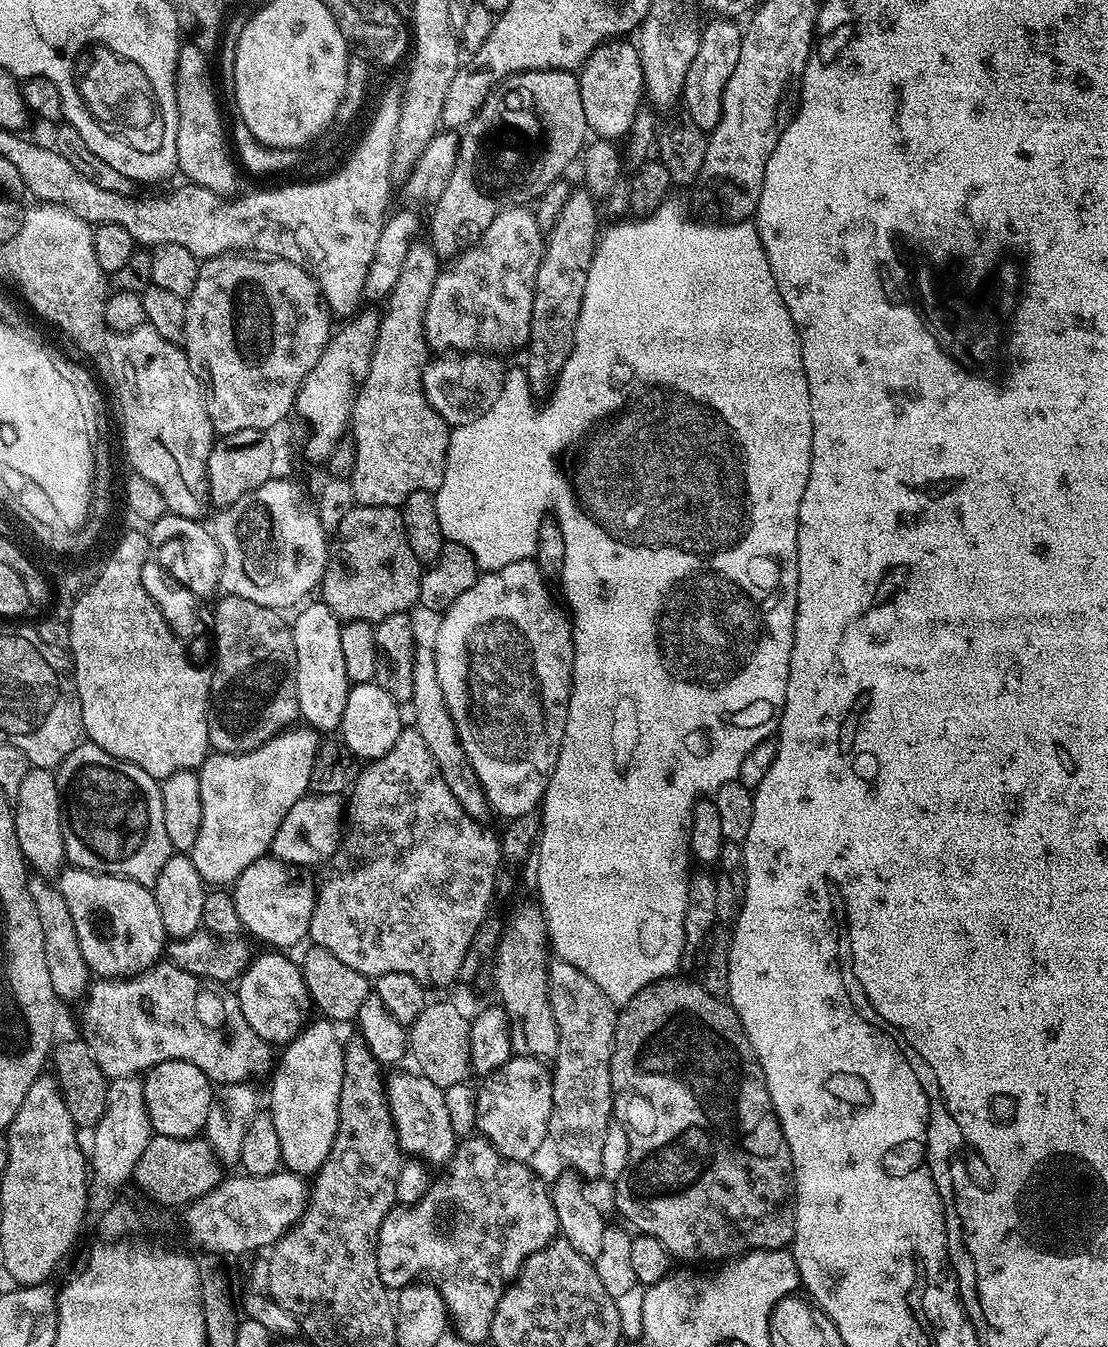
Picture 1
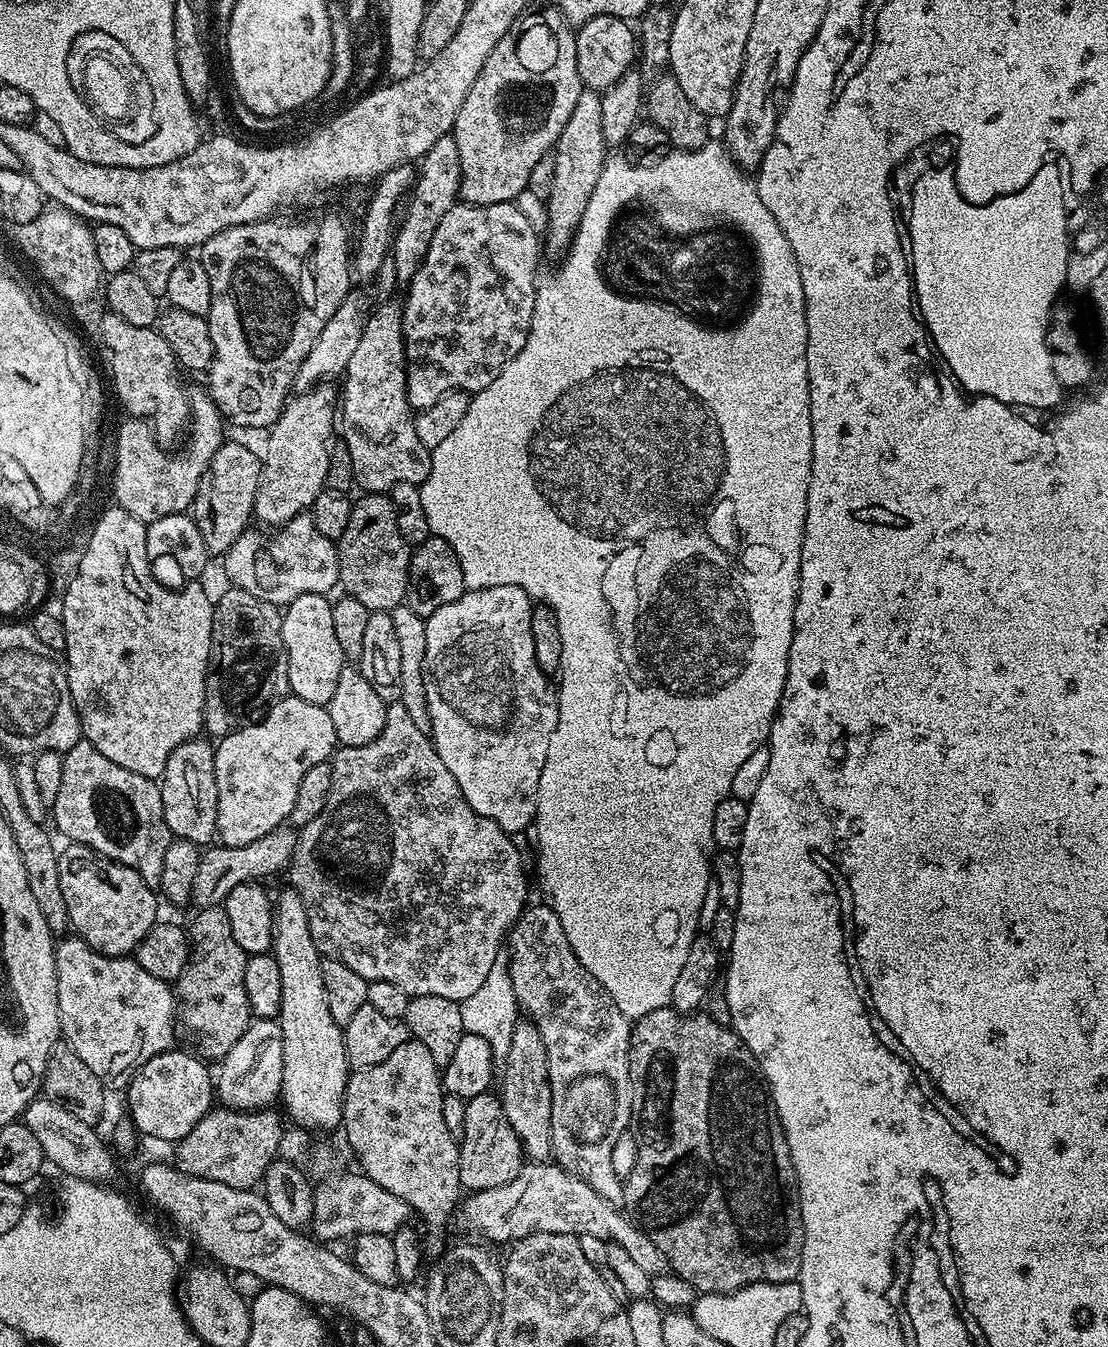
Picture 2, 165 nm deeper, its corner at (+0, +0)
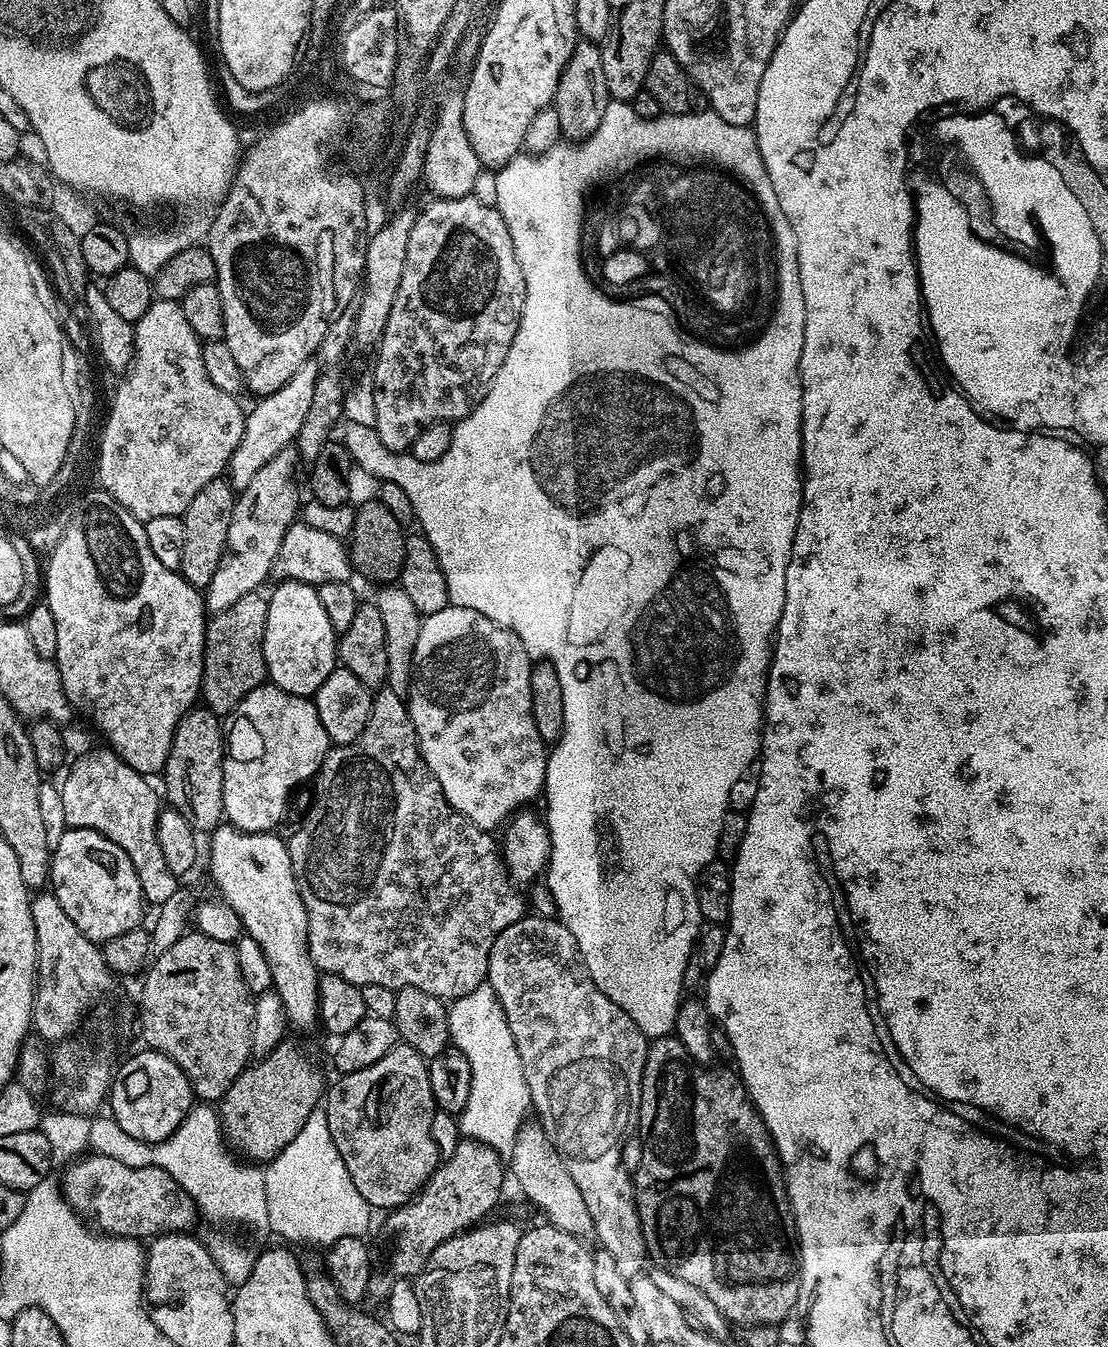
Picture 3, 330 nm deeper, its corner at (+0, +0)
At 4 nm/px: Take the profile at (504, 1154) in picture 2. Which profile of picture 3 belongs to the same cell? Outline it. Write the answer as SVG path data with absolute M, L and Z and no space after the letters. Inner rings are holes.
M461 1139L458 1150L454 1150L454 1154L441 1163L419 1193L389 1211L392 1213L385 1218L376 1236L376 1248L374 1244L369 1297L387 1297L399 1280L419 1277L428 1265L428 1257L442 1242L479 1225L489 1215L487 1212L500 1200L504 1176L506 1180L506 1166L500 1160L501 1153L495 1152L490 1146L477 1140Z

